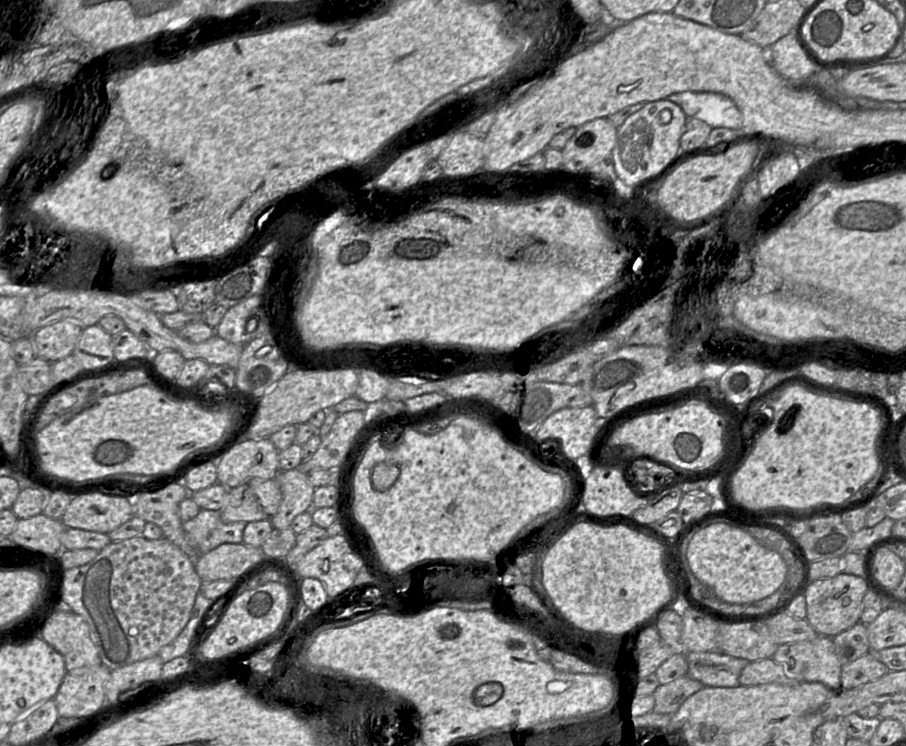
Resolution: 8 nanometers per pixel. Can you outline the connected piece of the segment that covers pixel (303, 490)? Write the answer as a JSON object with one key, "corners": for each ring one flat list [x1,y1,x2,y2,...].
{"corners":[[299,468,279,471,275,479,282,492,282,501,270,522,273,529,288,529,296,516,317,509,313,508,315,487,307,473]]}

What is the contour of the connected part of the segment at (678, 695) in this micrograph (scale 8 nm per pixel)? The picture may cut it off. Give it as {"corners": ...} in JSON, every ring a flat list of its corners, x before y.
{"corners":[[685,675,674,681,660,685,653,693,655,705,653,712,674,714,691,695,705,687,701,682]]}

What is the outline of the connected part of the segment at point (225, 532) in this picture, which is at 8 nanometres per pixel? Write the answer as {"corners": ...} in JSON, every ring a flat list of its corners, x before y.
{"corners":[[200,509,198,515,183,522,185,533,192,539,197,553,203,555,221,544,240,544,247,523,224,523,219,511]]}

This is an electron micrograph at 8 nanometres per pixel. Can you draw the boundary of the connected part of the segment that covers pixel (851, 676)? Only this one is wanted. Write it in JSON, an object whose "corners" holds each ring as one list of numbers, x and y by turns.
{"corners":[[869,651,860,658,842,666,841,688,858,687,881,678,887,672,887,666,877,660,873,652]]}

